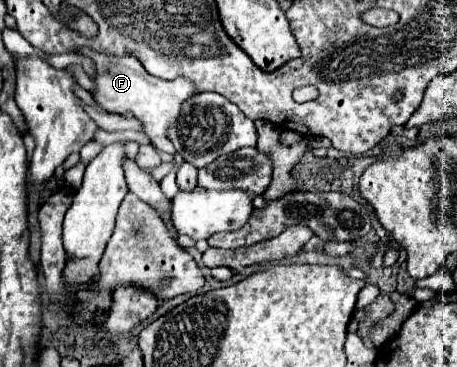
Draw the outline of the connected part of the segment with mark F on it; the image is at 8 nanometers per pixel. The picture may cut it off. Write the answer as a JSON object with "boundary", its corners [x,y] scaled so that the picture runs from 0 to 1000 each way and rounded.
{"boundary":[[[193,134],[175,139],[179,150],[197,155],[210,177],[214,215],[210,215],[210,259],[206,270],[241,308],[276,308],[289,302],[298,324],[311,330],[315,362],[328,373],[333,395],[350,411],[381,422],[381,395],[368,379],[368,351],[394,313],[394,292],[403,275],[429,259],[429,232],[411,210],[385,210],[376,221],[346,215],[315,193],[306,166],[289,150],[271,155],[228,155],[228,144],[193,144]]]}

